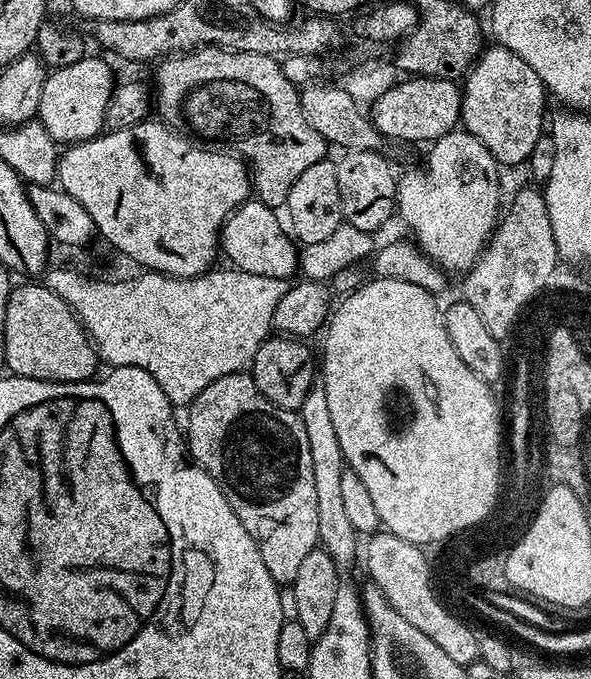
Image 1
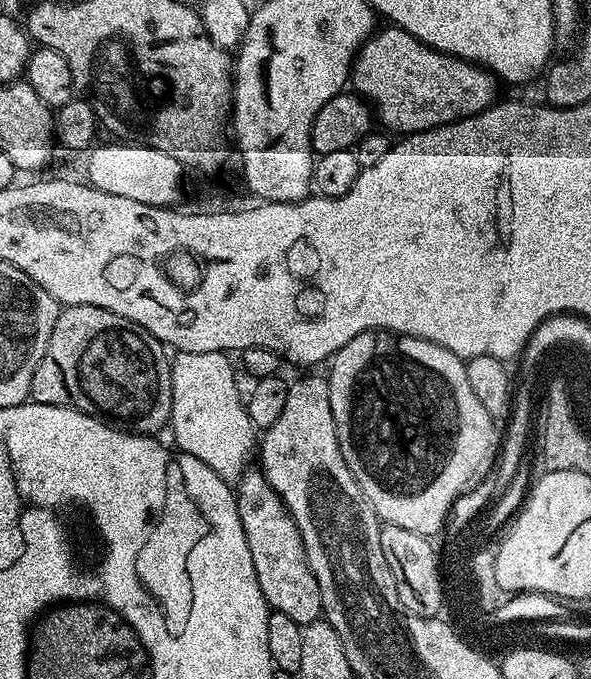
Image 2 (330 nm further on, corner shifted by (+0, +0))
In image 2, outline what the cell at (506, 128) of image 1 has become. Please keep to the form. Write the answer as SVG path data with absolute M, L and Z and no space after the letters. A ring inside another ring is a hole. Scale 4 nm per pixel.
M382 28L356 51L350 84L369 105L374 106L375 119L379 123L381 120L385 129L400 132L396 134L425 132L470 118L497 103L498 80L488 69L470 60L436 52L401 28Z

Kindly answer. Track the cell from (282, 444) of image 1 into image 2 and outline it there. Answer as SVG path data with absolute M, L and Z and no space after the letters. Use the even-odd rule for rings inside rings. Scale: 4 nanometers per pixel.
M245 471L241 488L237 487L235 494L242 530L250 546L250 558L254 558L258 586L262 586L262 594L271 611L286 614L286 618L294 618L301 626L319 620L324 611L322 594L318 590L318 578L314 578L308 565L302 534L263 471L252 471Z

